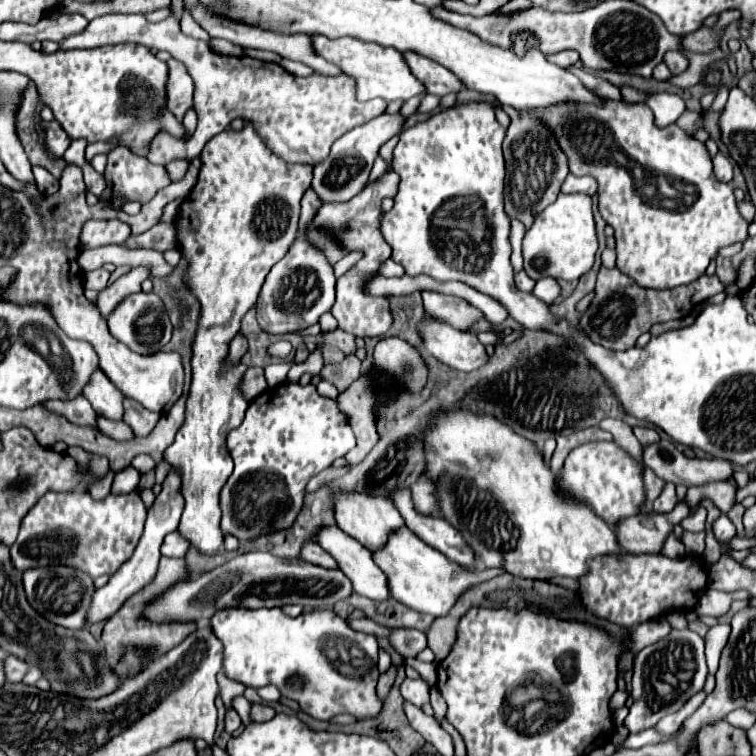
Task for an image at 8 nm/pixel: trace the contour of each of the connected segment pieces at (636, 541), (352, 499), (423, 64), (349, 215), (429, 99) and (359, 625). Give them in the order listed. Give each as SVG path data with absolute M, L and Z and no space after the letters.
M679 502L669 514L639 514L639 518L627 518L619 528L619 542L627 554L661 554L665 540L673 532L673 526L681 524L689 516L689 506Z
M337 494L335 496L335 516L337 526L349 534L351 538L359 540L365 548L381 550L387 544L387 538L405 526L403 516L395 508L395 504L387 498L371 498L369 494Z
M403 54L407 58L407 64L411 66L411 72L427 86L429 94L445 96L445 94L459 94L465 84L459 82L459 78L447 70L445 66L423 58L419 54Z
M389 170L383 176L379 176L375 182L371 182L361 194L351 198L351 202L345 202L341 206L323 204L315 212L313 220L307 226L307 232L321 230L321 232L329 234L345 250L345 254L349 254L349 252L363 254L361 260L353 268L349 268L341 280L337 280L337 302L331 308L331 314L337 318L339 328L353 334L353 336L361 336L361 338L383 336L393 324L389 296L367 294L365 286L373 276L379 274L379 266L391 258L391 248L381 234L381 216L383 216L381 200L395 196L397 184L399 184L399 176L393 170Z
M425 96L417 108L417 114L431 114L433 110L439 108L439 98L435 96Z
M368 618L361 619L353 619L349 622L349 626L356 630L361 631L367 634L375 634L377 638L385 638L385 634L389 632L386 627L379 626L379 624L375 624L375 622Z

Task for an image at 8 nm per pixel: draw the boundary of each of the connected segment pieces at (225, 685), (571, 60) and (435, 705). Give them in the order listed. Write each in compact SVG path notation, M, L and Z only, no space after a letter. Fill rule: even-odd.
M219 674L219 688L221 688L221 698L223 698L225 708L231 710L233 708L233 704L231 704L233 698L243 696L243 692L245 692L247 686L243 686L243 684L235 682L235 680L229 680L225 674Z
M563 50L563 52L557 52L557 54L547 56L547 60L549 62L555 62L555 64L559 64L563 68L569 68L569 66L573 66L579 60L579 54L575 54L573 50Z
M436 686L430 690L430 704L434 711L434 717L438 722L446 718L447 705Z

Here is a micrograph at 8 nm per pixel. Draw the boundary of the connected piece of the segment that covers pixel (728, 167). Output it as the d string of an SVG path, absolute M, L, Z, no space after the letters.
M717 154L713 156L713 166L715 166L715 176L721 182L731 182L733 180L733 160L725 154Z

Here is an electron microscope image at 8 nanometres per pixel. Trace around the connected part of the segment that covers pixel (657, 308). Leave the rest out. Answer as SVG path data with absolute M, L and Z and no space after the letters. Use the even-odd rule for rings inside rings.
M603 266L599 272L597 286L595 286L595 298L591 300L587 312L579 316L579 326L597 344L609 350L627 350L635 346L637 338L643 332L649 332L653 324L689 316L697 304L701 304L705 298L713 294L723 292L723 288L725 284L719 280L717 274L713 276L703 274L695 282L687 286L679 286L675 290L651 290L651 288L639 286L633 278L629 278L621 270L617 268L611 270Z

